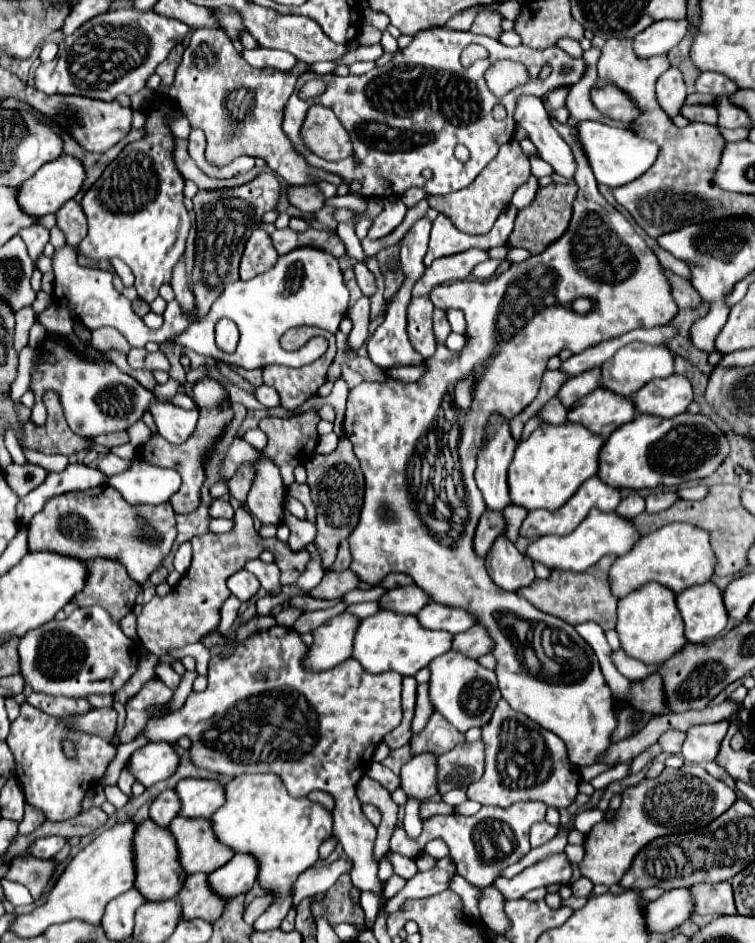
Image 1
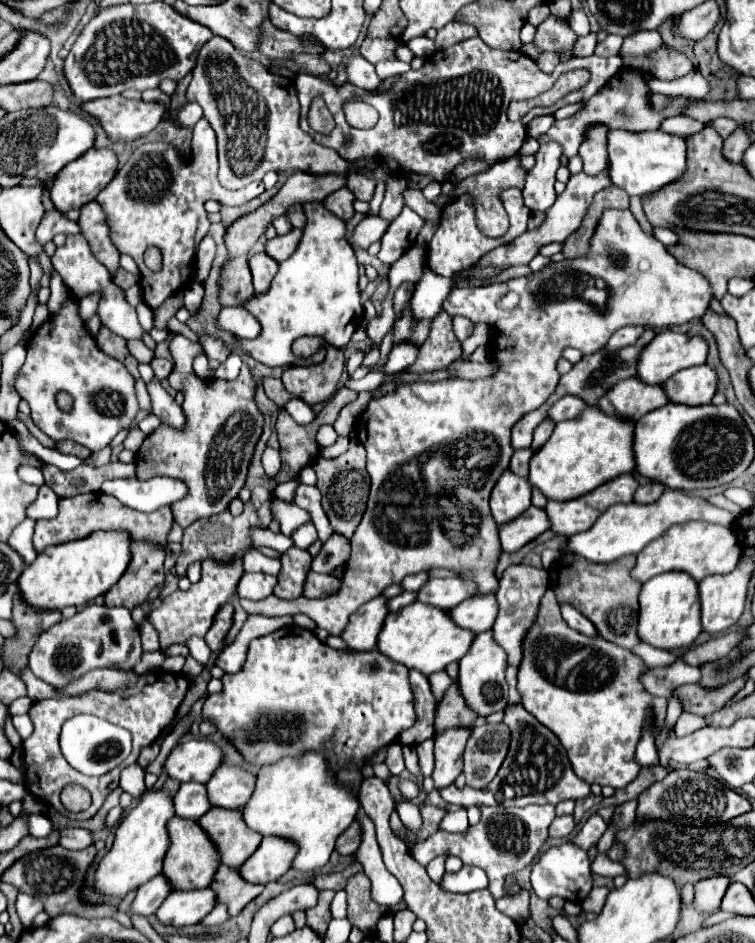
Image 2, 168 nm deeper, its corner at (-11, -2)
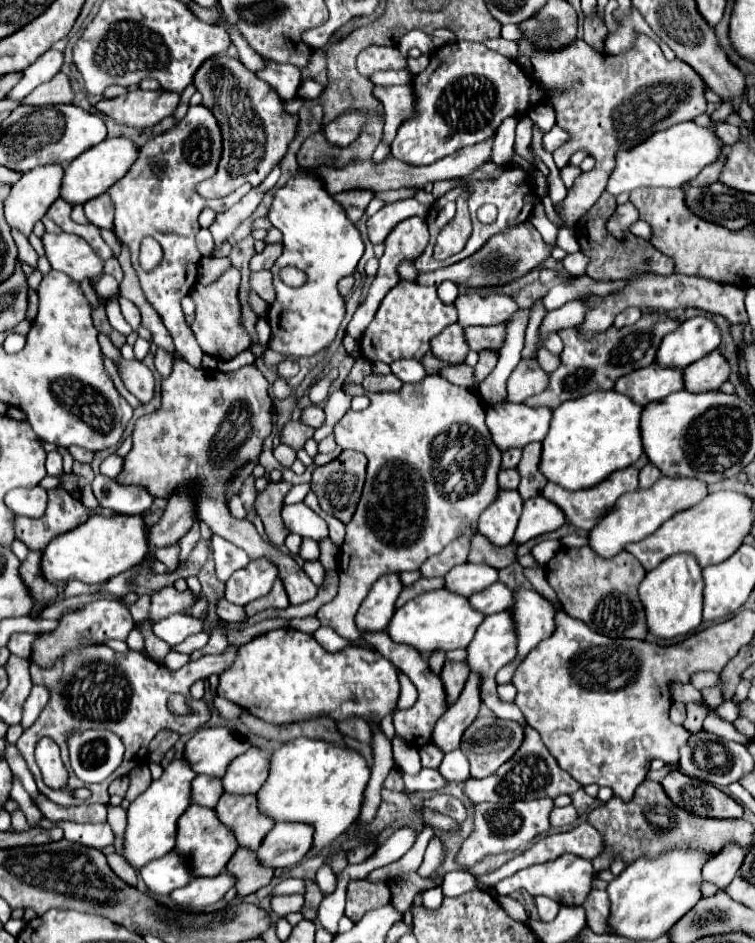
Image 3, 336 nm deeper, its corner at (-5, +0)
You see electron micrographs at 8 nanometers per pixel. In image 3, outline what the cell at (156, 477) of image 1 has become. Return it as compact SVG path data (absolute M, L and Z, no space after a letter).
M96 475L92 481L94 495L100 507L114 509L122 515L138 515L144 509L150 509L154 497L140 485L122 485L118 479Z

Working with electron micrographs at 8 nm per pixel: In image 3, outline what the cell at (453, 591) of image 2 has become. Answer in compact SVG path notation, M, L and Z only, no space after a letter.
M462 563L444 575L444 589L454 589L454 593L470 597L472 593L490 587L494 581L498 581L498 571L494 567Z

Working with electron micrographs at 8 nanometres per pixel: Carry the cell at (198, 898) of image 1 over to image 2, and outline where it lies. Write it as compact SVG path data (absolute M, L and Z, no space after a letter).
M220 865L210 887L218 893L218 901L228 905L228 913L232 917L238 915L264 889L264 885L248 883L246 879L242 879L240 869L234 869L228 865Z

